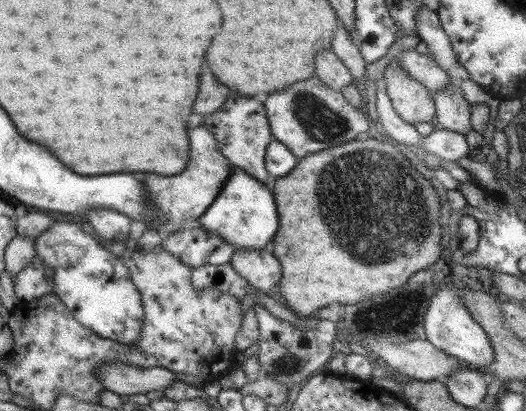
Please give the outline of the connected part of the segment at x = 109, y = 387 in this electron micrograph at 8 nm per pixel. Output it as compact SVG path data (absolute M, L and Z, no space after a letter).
M104 363L96 371L97 379L106 391L118 395L146 394L152 390L162 390L174 380L173 372L162 367L140 368L124 363Z

